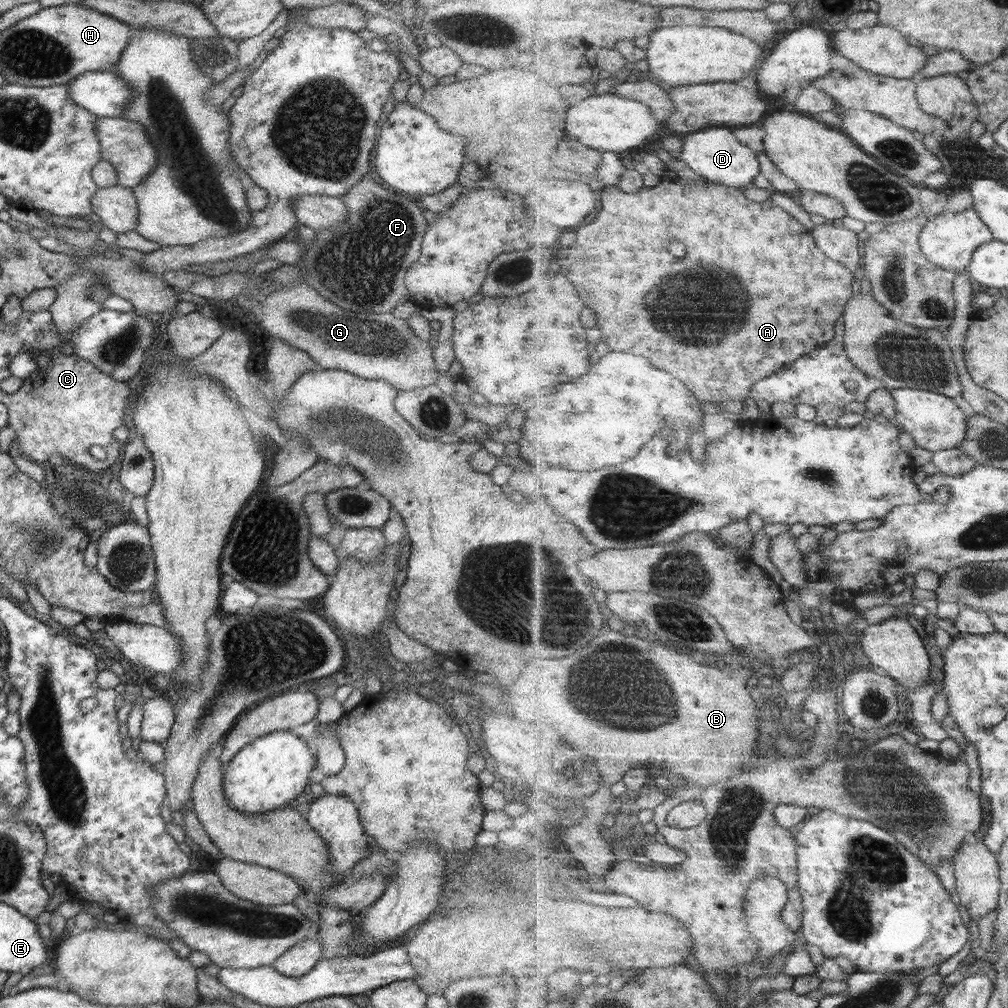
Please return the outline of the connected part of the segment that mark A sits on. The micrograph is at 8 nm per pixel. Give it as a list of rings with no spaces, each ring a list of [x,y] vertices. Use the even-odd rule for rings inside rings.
[[[679,156],[673,157],[670,166],[666,166],[665,172],[661,176],[661,181],[658,185],[653,187],[643,187],[637,192],[632,193],[625,192],[618,186],[606,185],[602,189],[600,202],[602,204],[602,209],[598,212],[598,215],[594,221],[587,224],[587,226],[580,226],[579,228],[575,229],[567,238],[561,238],[556,241],[555,263],[561,266],[558,272],[563,273],[577,287],[579,294],[581,294],[581,298],[585,300],[586,307],[590,308],[597,314],[596,327],[602,332],[602,342],[606,343],[611,351],[630,352],[631,354],[637,356],[647,357],[647,360],[649,360],[656,368],[663,368],[663,371],[667,370],[667,372],[671,372],[671,376],[675,376],[675,378],[681,380],[699,401],[722,405],[726,401],[745,401],[747,398],[751,397],[751,390],[756,383],[766,380],[769,378],[769,376],[775,375],[778,371],[783,371],[784,369],[790,368],[793,363],[795,363],[798,359],[802,359],[802,356],[809,354],[811,350],[815,350],[815,348],[819,348],[826,343],[830,343],[835,338],[837,333],[837,326],[835,326],[835,324],[837,324],[837,320],[842,318],[846,304],[850,302],[850,297],[853,297],[853,290],[851,290],[851,288],[853,288],[853,273],[844,264],[841,264],[839,261],[828,257],[826,253],[824,253],[822,249],[818,247],[812,230],[807,230],[807,228],[805,228],[805,226],[801,224],[797,218],[793,218],[789,212],[785,212],[783,208],[779,208],[779,206],[777,206],[775,202],[772,202],[771,199],[758,203],[749,200],[743,189],[709,182],[709,180],[705,180],[703,176],[699,176],[699,174],[695,172],[695,169],[691,168],[681,158],[681,156]],[[676,240],[679,242],[685,242],[685,244],[687,244],[687,256],[685,256],[685,258],[677,258],[677,256],[670,251],[670,244],[673,244],[676,242]]]

